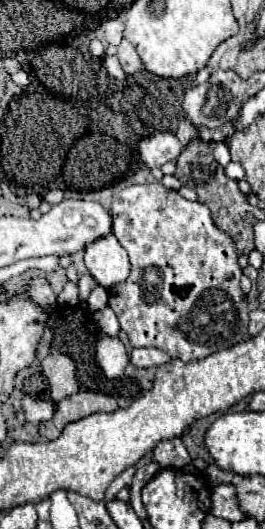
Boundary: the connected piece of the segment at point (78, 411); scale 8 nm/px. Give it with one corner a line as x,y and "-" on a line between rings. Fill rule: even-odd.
77,392
73,396
63,398
61,402
57,402
55,416
51,420
39,424
39,434
45,440
55,440
67,424
77,422
77,420
97,414
97,412
113,412
117,408
119,406
113,396
105,396
105,394
97,394
97,392

